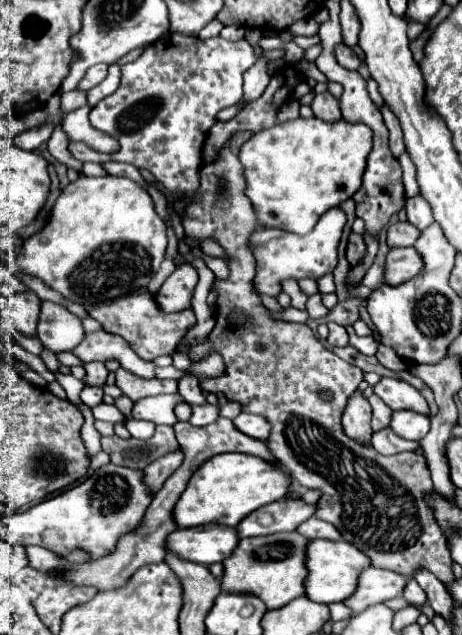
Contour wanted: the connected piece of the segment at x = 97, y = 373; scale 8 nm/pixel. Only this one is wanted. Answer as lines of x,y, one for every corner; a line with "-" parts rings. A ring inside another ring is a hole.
88,362
84,364
86,368
86,384
88,386
102,386
106,382
108,370
104,366
104,362

